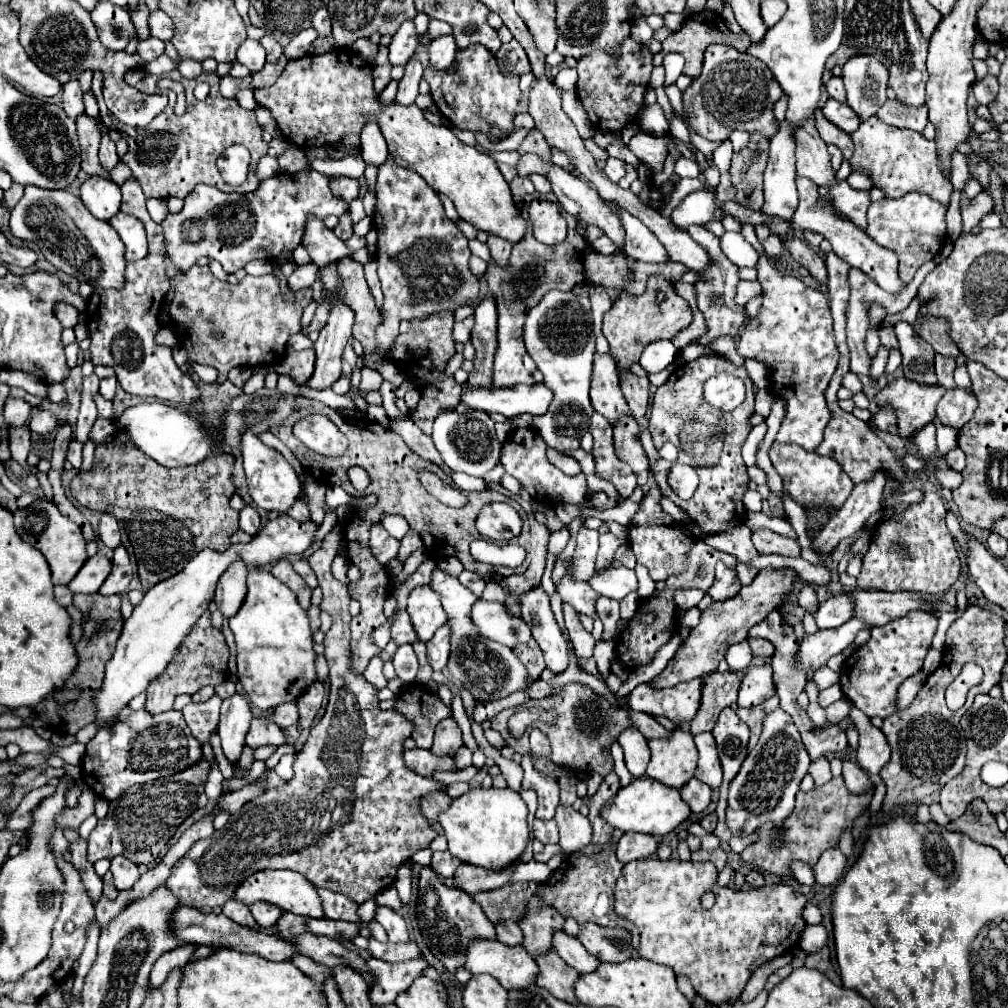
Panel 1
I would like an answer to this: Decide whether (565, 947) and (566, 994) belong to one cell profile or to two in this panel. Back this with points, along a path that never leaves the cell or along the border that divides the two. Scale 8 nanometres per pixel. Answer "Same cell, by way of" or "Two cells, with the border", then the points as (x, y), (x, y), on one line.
Two cells, with the border (551, 950), (556, 951), (556, 953), (558, 953), (558, 955), (568, 965), (571, 965), (574, 969), (576, 969), (576, 971), (579, 974)

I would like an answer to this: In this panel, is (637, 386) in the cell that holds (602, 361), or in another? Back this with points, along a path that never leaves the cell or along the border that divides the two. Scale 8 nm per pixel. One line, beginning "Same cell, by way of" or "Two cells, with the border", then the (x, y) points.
Two cells, with the border (619, 372), (621, 390), (624, 394), (626, 403), (629, 407), (629, 414)

